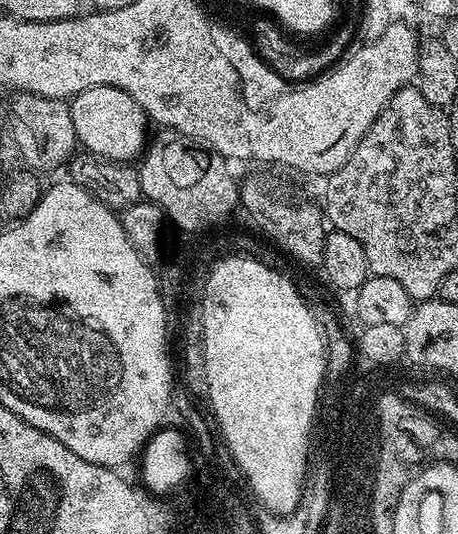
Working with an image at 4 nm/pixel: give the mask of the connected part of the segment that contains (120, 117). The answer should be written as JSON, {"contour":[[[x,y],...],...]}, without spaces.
{"contour":[[[110,85],[84,89],[72,98],[69,109],[78,142],[82,146],[85,144],[84,148],[94,157],[105,158],[111,162],[129,163],[144,154],[147,148],[147,118],[139,103],[135,103],[135,99],[127,95],[127,91],[119,91]]]}

